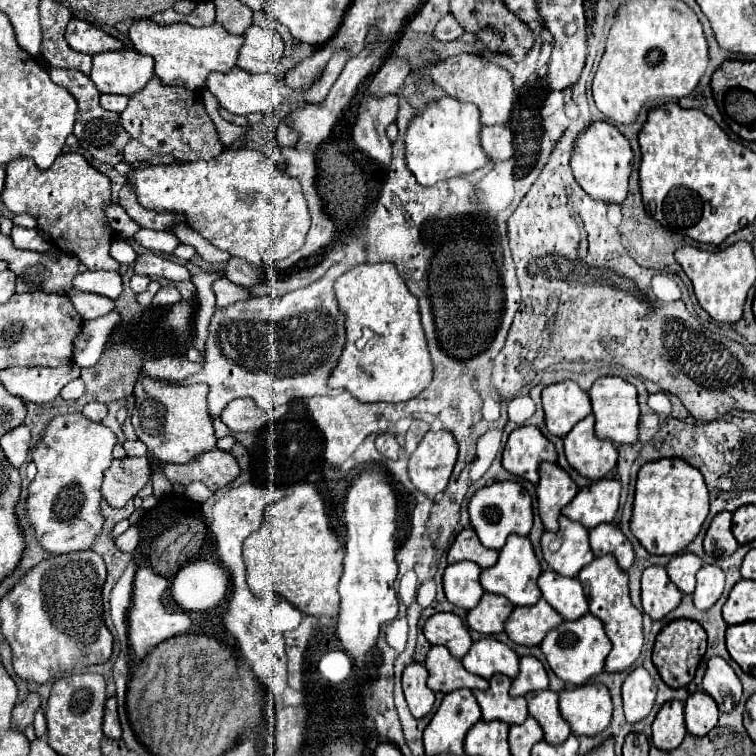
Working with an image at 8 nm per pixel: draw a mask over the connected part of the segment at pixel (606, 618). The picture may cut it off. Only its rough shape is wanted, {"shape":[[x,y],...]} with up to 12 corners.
{"shape":[[615,557],[577,575],[589,611],[613,643],[607,671],[625,671],[643,645],[641,611]]}

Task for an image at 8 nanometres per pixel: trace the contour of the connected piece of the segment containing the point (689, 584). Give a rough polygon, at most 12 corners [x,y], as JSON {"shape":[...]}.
{"shape":[[695,553],[675,555],[667,573],[683,591],[695,591],[695,573],[701,557]]}

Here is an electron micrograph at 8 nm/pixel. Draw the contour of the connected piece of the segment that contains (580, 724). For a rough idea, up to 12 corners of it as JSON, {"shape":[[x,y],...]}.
{"shape":[[603,683],[559,691],[573,735],[599,735],[611,723]]}

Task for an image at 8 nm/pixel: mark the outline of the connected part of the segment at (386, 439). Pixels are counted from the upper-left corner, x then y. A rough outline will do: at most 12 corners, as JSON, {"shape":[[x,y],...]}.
{"shape":[[381,433],[377,451],[387,459],[399,457],[399,443],[393,435]]}

